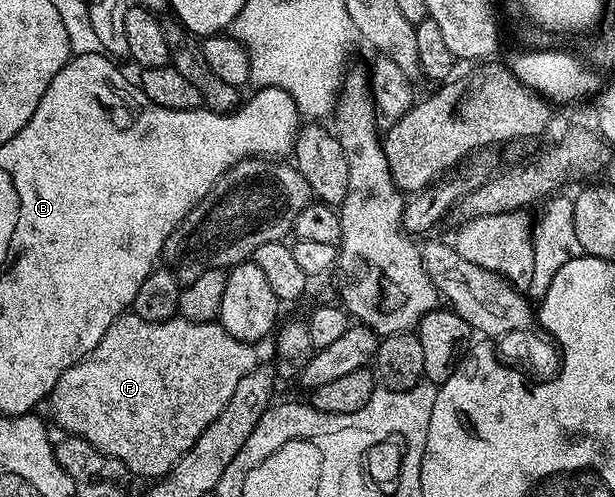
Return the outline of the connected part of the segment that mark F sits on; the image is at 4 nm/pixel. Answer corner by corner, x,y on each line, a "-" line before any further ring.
128,312
101,336
101,344
97,344
89,356
63,373
51,389
49,403
63,432
83,438
102,454
121,460
132,475
158,480
193,448
197,436
201,436
201,432
221,416
225,404
233,400
237,384
257,365
255,350
252,343
229,336
218,321
190,322
176,316
164,322
150,322

